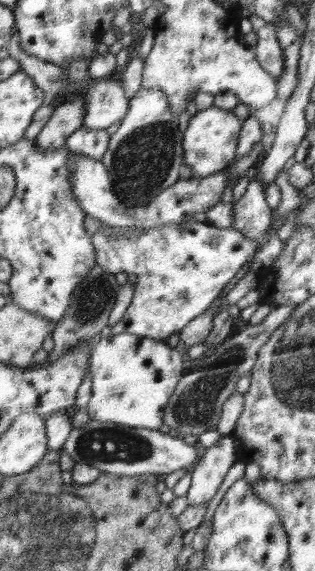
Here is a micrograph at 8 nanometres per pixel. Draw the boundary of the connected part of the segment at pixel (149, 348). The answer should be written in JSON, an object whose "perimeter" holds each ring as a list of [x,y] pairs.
{"perimeter":[[[128,332],[105,334],[90,354],[93,387],[87,412],[91,421],[113,422],[125,427],[163,429],[165,408],[190,363],[167,342]]]}

